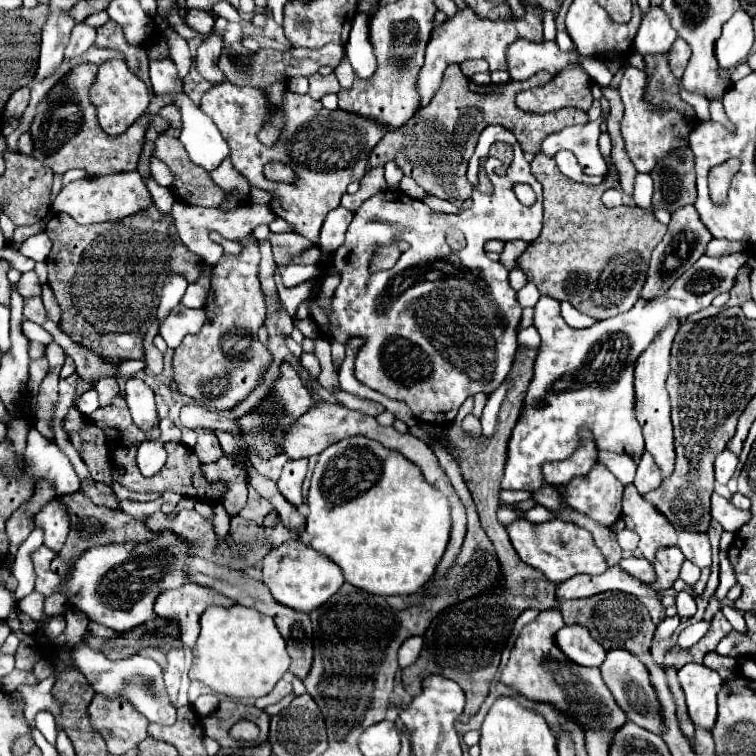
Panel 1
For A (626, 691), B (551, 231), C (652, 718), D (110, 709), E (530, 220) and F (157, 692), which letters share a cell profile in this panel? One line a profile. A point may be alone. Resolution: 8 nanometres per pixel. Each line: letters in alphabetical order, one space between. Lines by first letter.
A C
B
D
E
F

